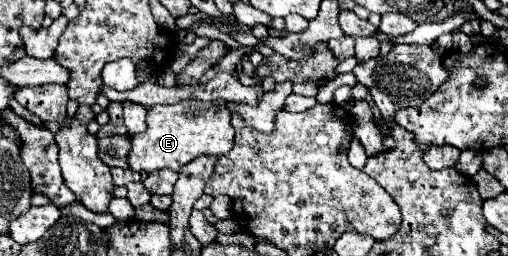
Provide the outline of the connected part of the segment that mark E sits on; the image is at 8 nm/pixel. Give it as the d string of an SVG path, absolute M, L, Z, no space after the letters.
M183 100L179 104L159 104L149 108L147 132L131 136L129 166L139 172L155 172L171 168L179 172L181 166L189 164L199 156L225 156L233 150L235 128L231 126L231 112L225 100Z

